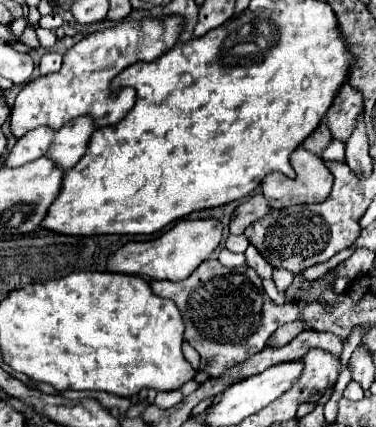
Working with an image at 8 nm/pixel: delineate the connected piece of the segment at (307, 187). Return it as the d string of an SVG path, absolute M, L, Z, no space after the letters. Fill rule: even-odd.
M297 147L291 155L291 165L297 173L295 179L289 179L281 173L269 173L265 181L261 183L263 195L273 209L283 209L283 207L297 205L297 203L321 203L329 197L331 187L333 187L333 175L321 157L317 157L315 153L309 153L305 147Z

